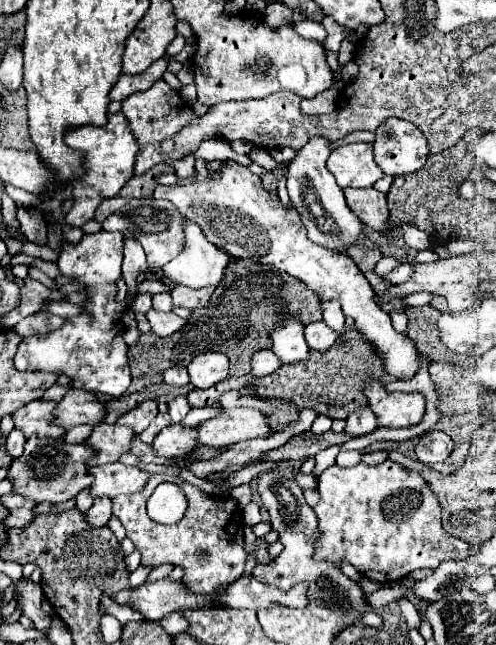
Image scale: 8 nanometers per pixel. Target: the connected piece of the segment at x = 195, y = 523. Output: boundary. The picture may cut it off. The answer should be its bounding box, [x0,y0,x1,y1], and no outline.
[113,475,247,593]

